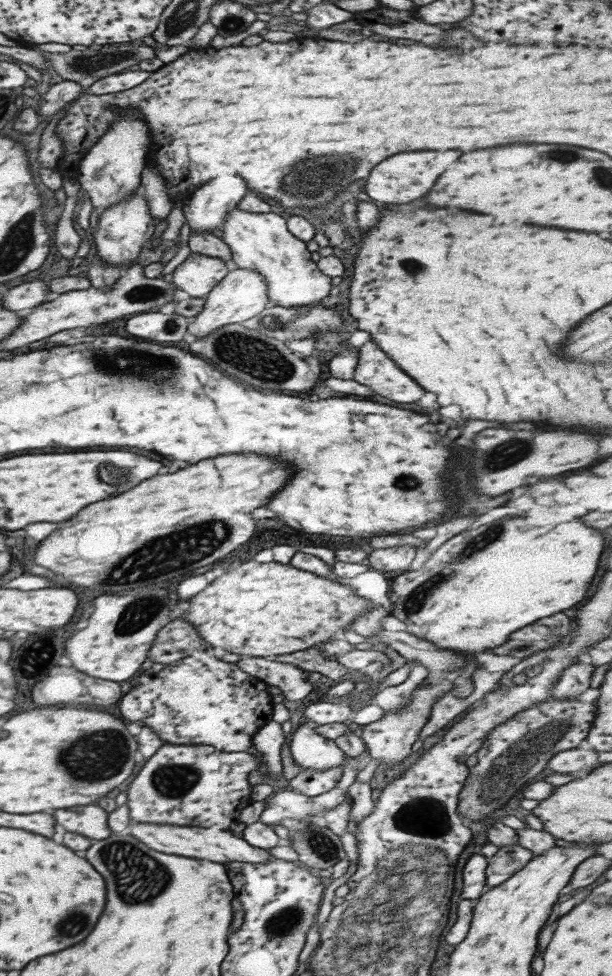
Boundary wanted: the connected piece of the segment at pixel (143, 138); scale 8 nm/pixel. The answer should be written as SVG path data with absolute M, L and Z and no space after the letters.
M128 110L122 118L108 128L108 132L98 139L88 154L80 161L77 180L81 188L88 192L88 196L98 214L106 211L113 204L124 202L141 186L141 174L146 164L146 152L148 152L148 124L144 124L142 116L134 110Z

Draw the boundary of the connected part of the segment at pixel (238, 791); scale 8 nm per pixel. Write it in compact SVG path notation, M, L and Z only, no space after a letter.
M165 743L128 786L129 818L134 822L227 830L252 802L248 776L261 765L250 751L224 752L210 745Z

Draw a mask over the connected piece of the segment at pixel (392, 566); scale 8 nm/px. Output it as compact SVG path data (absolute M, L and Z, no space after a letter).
M410 545L380 548L370 552L366 563L371 569L384 571L387 575L394 576L408 571L416 556L416 551Z

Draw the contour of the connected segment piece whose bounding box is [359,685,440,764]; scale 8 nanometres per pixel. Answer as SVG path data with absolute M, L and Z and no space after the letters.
M436 685L418 686L410 693L411 697L407 706L403 706L401 710L386 710L380 720L359 727L359 735L367 744L371 758L385 764L404 762L404 758L412 752L412 744L418 740L420 730L428 722L432 704L438 701L439 695Z

